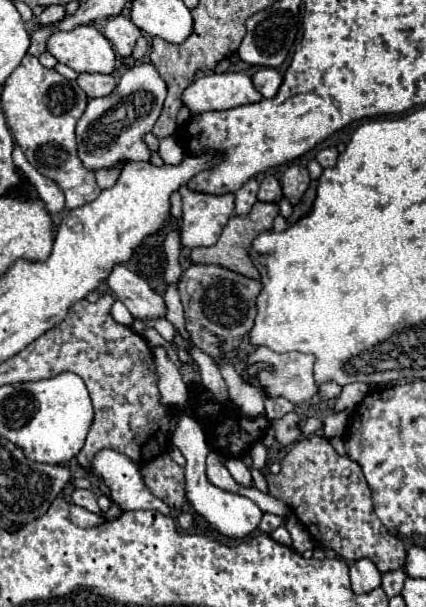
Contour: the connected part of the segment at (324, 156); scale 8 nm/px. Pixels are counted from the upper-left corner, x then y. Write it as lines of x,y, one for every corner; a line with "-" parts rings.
335,147
321,149
315,159
321,163
321,167
333,167
337,163
337,149

